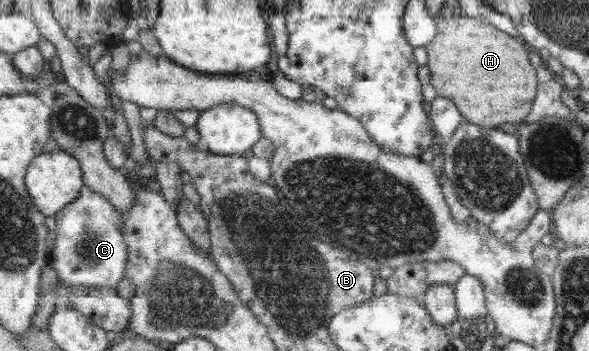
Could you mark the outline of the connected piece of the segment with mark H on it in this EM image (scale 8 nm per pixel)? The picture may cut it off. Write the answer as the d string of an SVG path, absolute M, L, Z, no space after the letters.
M457 16L457 20L435 18L436 33L424 46L429 70L429 85L435 90L436 97L447 98L459 111L467 123L477 127L497 128L503 123L521 123L529 114L538 83L535 69L528 61L528 47L518 37L509 36L497 30L485 19L478 17Z

